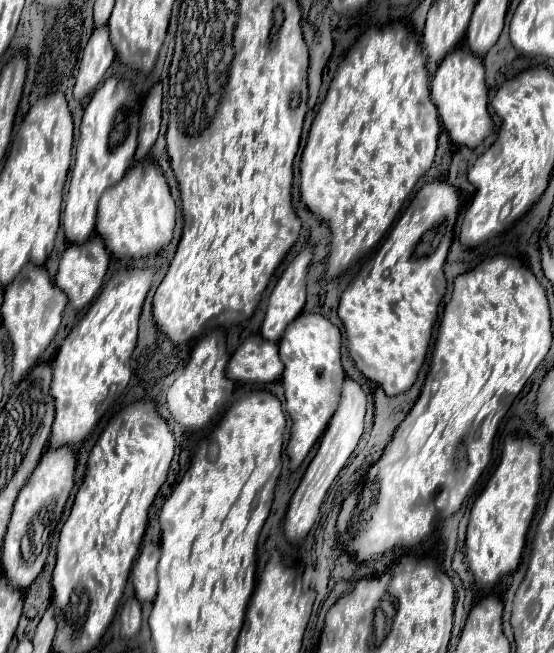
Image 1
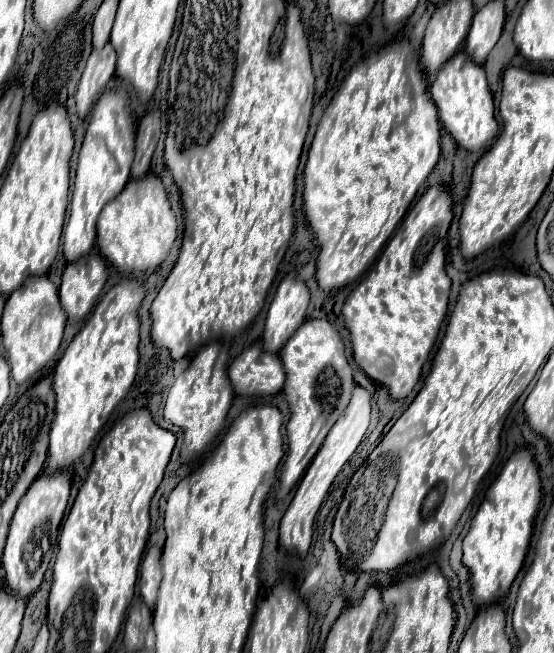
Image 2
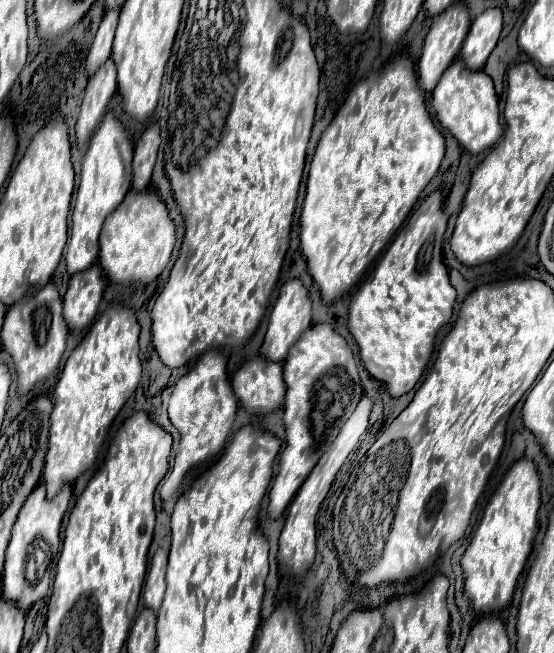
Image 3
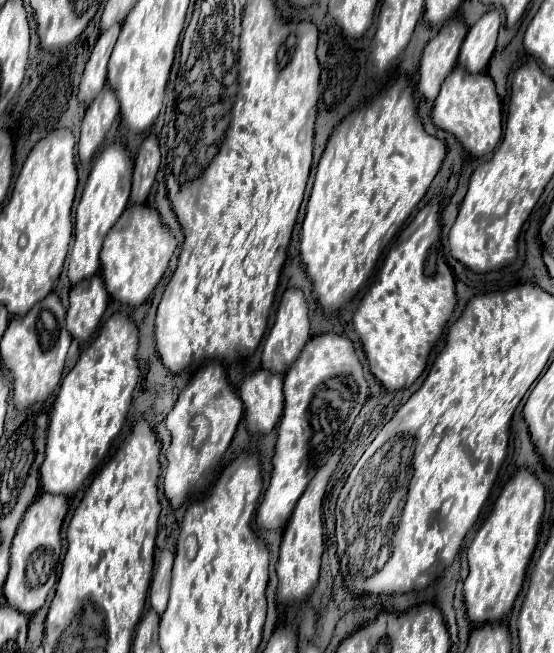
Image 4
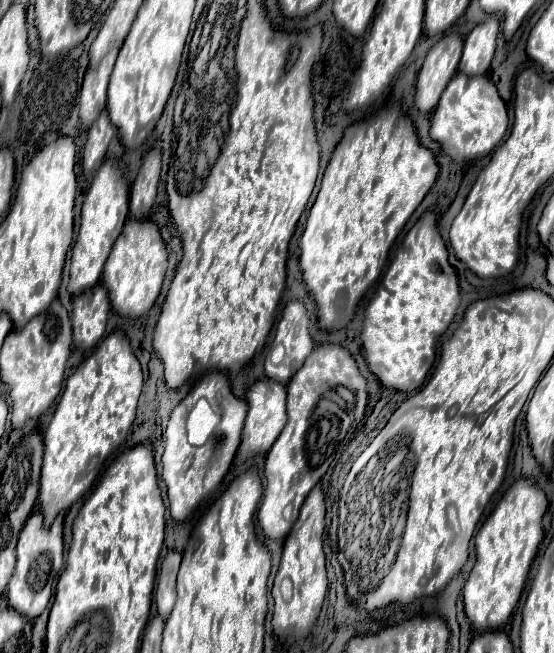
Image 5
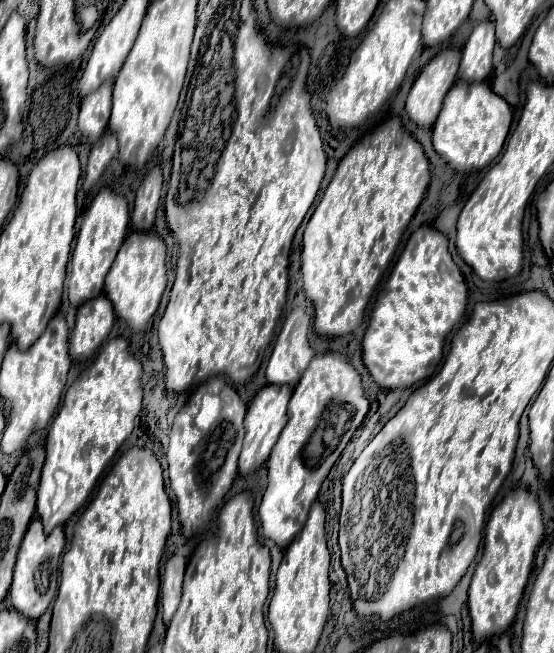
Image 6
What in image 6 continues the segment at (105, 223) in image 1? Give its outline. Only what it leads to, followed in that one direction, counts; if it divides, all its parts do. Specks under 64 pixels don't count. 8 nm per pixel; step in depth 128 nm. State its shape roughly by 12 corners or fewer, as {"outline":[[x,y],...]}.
{"outline":[[130,232],[104,284],[142,332],[166,288],[164,240]]}

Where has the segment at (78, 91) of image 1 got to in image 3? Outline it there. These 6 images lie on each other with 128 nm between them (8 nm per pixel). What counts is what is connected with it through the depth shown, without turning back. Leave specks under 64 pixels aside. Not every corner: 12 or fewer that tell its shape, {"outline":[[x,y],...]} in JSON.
{"outline":[[108,58],[88,78],[76,124],[80,146],[90,140],[116,90]]}

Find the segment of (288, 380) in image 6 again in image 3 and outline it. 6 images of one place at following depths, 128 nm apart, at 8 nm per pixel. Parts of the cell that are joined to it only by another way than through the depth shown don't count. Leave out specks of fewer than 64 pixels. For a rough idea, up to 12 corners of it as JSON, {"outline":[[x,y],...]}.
{"outline":[[288,280],[272,308],[260,354],[282,362],[310,324],[310,296]]}

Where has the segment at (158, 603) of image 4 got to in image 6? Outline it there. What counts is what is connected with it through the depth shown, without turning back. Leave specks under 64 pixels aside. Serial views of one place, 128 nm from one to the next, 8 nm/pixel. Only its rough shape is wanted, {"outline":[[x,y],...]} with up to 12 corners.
{"outline":[[168,558],[160,582],[164,624],[180,604],[186,558]]}

